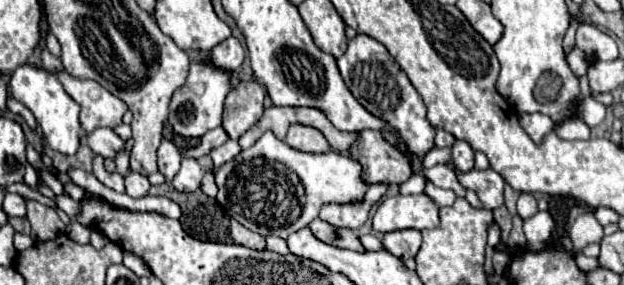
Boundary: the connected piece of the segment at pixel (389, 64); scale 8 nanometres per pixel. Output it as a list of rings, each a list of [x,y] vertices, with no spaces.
[[[355,35],[349,41],[347,51],[337,59],[339,71],[343,81],[347,83],[349,91],[353,97],[373,115],[385,119],[389,125],[383,131],[385,139],[397,147],[397,137],[389,133],[391,129],[397,129],[399,135],[403,137],[407,149],[423,159],[423,155],[433,149],[433,139],[435,139],[435,127],[427,121],[427,107],[417,93],[417,89],[411,85],[407,75],[399,69],[397,61],[389,55],[389,51],[375,41],[369,35]]]

